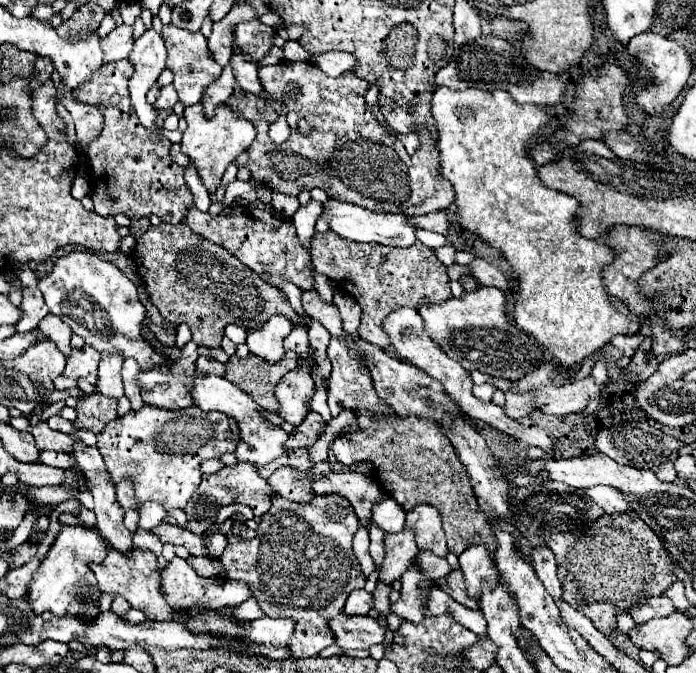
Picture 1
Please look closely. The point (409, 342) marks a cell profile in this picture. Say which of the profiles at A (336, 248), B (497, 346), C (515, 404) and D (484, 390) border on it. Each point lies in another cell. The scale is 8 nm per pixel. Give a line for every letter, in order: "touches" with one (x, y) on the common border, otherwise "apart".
A: touches (387, 315)
B: touches (439, 345)
C: touches (507, 415)
D: touches (477, 397)

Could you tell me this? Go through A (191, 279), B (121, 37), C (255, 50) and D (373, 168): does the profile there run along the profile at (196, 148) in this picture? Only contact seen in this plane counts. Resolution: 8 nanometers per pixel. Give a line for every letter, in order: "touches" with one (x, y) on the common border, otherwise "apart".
A: apart
B: apart
C: apart
D: touches (244, 120)

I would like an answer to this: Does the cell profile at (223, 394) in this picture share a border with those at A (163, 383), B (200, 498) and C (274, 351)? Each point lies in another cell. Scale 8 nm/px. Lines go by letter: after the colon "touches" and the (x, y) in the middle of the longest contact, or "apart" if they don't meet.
A: touches (192, 388)
B: touches (245, 461)
C: apart

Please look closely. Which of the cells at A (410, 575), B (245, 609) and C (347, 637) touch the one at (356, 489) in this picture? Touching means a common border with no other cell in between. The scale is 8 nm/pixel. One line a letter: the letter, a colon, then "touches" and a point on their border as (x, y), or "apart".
A: apart
B: apart
C: apart

